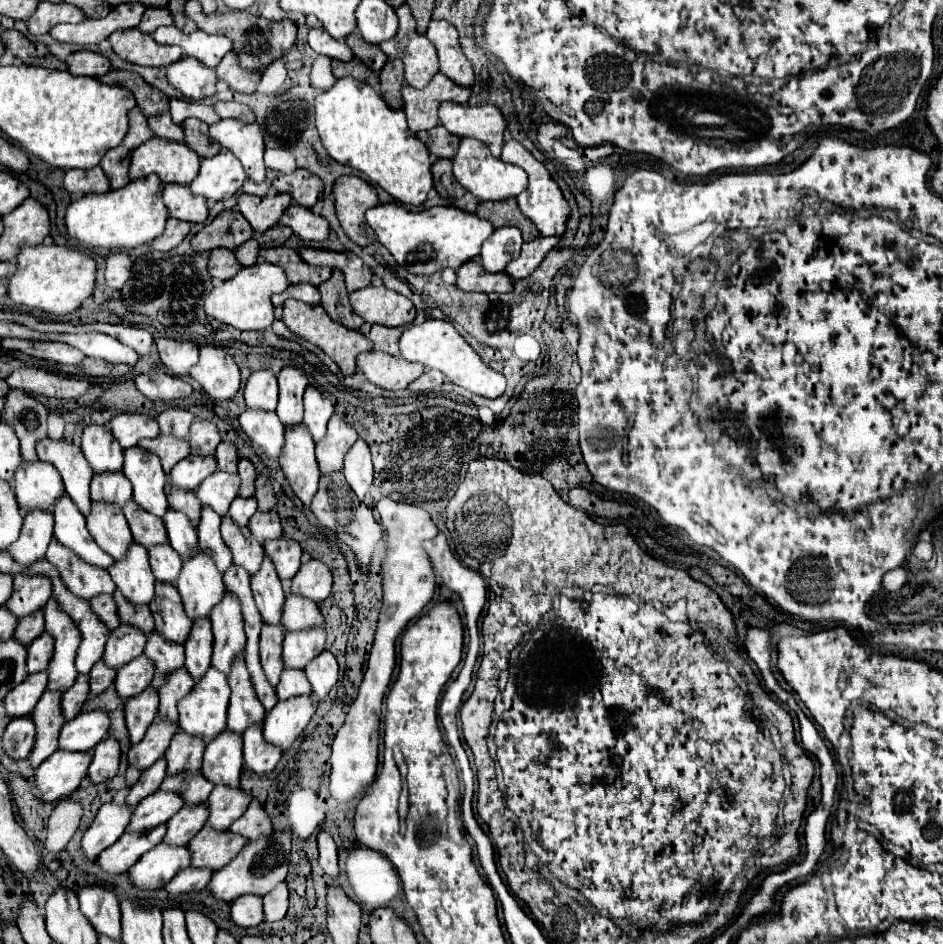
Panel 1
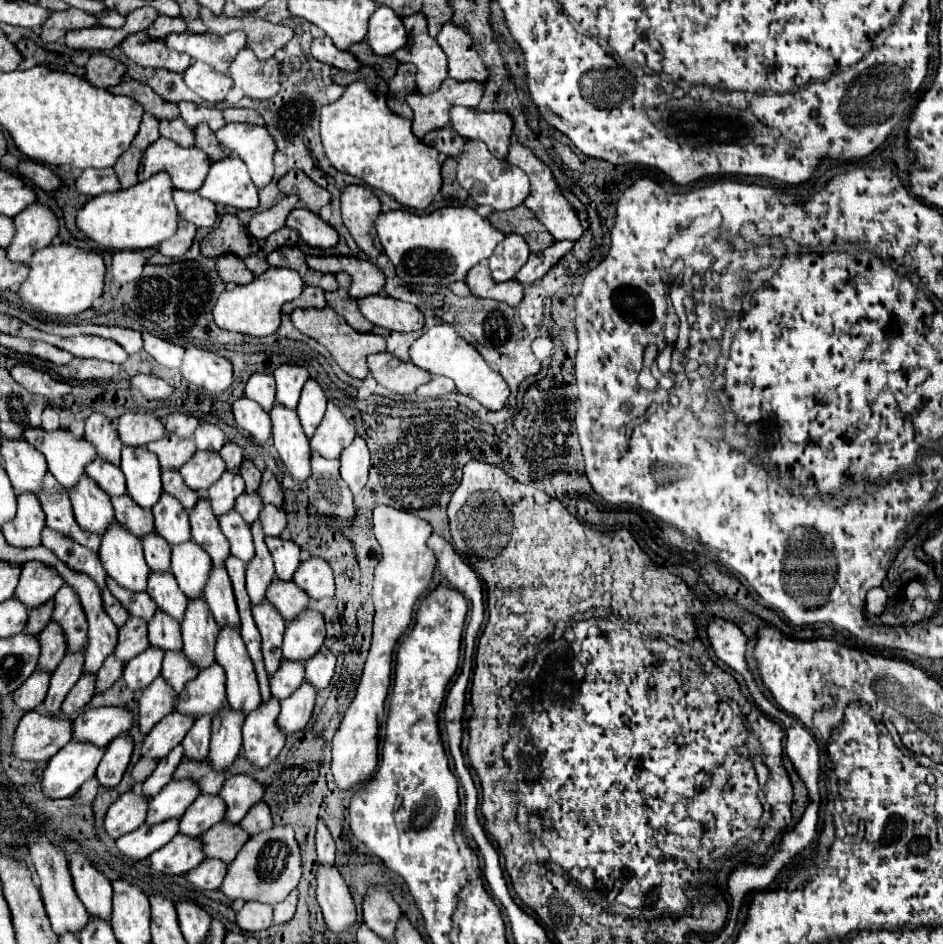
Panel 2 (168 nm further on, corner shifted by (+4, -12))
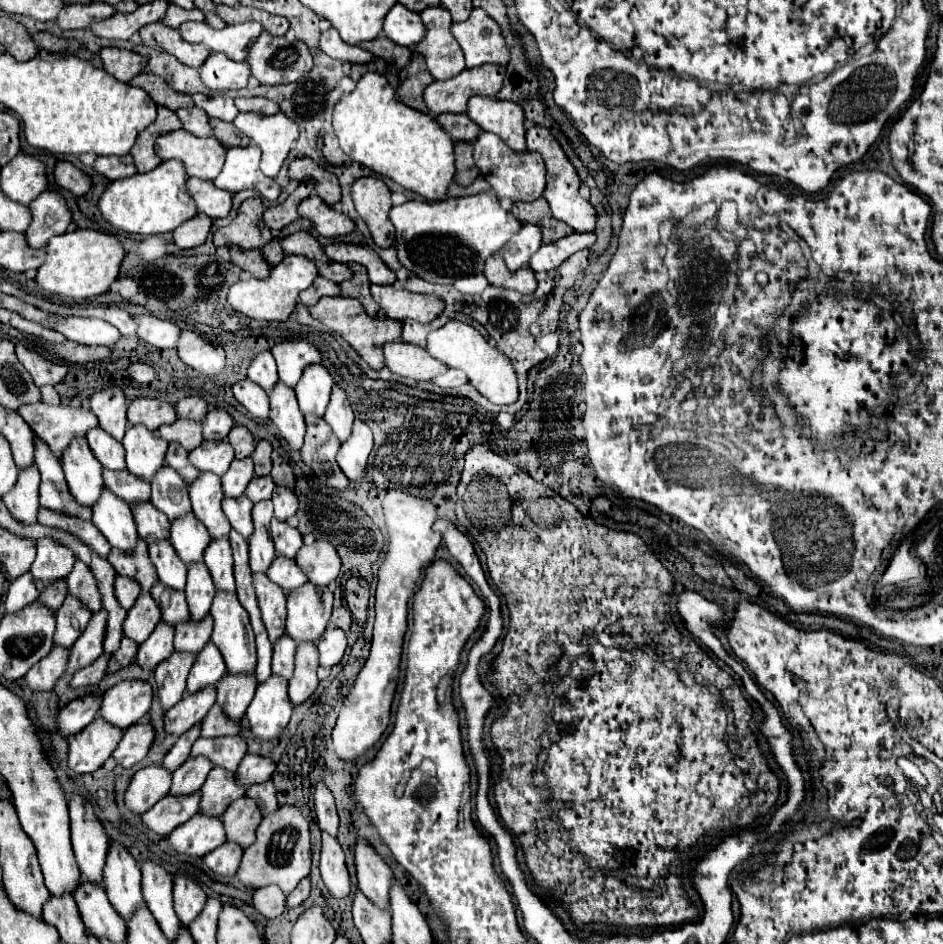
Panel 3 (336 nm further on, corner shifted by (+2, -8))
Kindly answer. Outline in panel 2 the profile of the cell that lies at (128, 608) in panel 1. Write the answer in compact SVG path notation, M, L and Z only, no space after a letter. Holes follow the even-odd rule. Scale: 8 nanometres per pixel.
M112 578L106 580L106 586L114 594L114 598L128 610L130 616L136 616L136 618L142 618L148 622L156 614L156 604L152 602L152 598L146 592L128 592L128 590L120 588L116 582L112 582Z

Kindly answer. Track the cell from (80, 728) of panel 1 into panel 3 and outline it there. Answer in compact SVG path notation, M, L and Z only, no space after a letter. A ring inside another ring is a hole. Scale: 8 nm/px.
M144 680L118 682L114 688L106 690L98 716L126 730L146 716L152 704L152 696L154 690Z

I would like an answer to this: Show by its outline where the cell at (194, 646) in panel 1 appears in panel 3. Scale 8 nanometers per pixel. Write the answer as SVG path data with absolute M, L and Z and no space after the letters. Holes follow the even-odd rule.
M190 564L188 566L188 582L186 582L186 600L190 606L190 618L202 620L210 612L210 604L214 600L216 588L206 564Z

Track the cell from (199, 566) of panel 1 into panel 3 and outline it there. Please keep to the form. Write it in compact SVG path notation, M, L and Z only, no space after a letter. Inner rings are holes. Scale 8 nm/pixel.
M190 512L190 516L182 516L182 520L172 520L170 542L174 544L182 562L192 564L202 560L210 534L206 528L202 528L202 522L194 516L194 512Z

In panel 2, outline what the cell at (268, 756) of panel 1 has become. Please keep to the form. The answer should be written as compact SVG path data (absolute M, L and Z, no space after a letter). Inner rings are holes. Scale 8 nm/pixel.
M270 698L268 704L260 704L258 710L246 716L242 728L244 756L258 768L266 768L284 748L284 734L276 726L278 712L280 702L276 698Z

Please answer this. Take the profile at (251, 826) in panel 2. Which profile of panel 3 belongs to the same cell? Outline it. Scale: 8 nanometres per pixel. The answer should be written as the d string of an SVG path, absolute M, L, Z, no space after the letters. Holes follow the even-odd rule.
M268 780L266 784L252 784L252 786L246 790L246 796L248 796L248 798L254 798L256 802L260 802L262 814L274 812L274 810L278 808L276 788L274 788L272 780Z

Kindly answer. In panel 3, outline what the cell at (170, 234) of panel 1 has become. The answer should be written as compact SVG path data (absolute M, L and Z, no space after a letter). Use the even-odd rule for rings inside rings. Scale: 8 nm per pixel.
M194 216L192 220L184 222L182 226L178 226L174 230L174 242L180 246L180 248L194 248L194 246L200 246L204 244L208 232L210 232L210 226L212 226L212 218L210 216Z

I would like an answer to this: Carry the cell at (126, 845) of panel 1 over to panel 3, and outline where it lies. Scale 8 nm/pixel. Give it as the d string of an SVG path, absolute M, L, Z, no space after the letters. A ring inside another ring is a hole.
M198 792L196 796L182 796L182 800L174 800L174 796L168 794L142 814L142 822L150 830L168 836L176 826L188 822L196 812L198 812Z

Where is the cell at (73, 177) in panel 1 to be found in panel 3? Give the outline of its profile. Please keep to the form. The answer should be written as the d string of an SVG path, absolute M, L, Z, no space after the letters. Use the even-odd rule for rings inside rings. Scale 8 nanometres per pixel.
M130 154L128 156L98 156L98 160L94 162L94 168L108 180L118 180L118 178L136 174L134 160Z

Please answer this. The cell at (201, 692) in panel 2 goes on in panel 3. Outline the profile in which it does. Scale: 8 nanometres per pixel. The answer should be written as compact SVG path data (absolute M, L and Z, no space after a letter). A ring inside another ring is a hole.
M206 644L206 648L196 656L194 666L188 676L188 694L198 692L204 686L214 686L226 674L226 664L222 654L214 644Z

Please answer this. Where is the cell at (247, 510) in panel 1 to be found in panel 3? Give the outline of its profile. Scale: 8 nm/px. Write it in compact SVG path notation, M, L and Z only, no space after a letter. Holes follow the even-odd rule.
M270 474L268 476L254 476L246 488L246 496L252 500L252 502L260 502L260 500L268 500L274 492L276 484L274 480L270 480Z

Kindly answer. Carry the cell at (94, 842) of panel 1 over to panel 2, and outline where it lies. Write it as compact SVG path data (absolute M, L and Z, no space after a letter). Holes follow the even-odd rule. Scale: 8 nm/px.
M126 792L122 794L106 812L104 816L104 830L112 840L118 840L120 836L132 832L134 828L144 824L148 810L148 798Z

